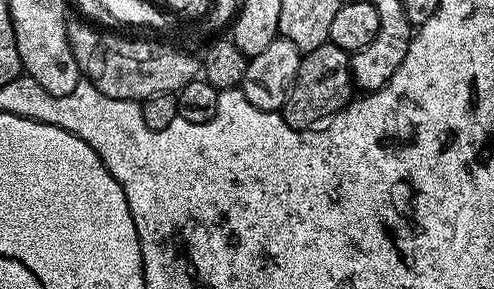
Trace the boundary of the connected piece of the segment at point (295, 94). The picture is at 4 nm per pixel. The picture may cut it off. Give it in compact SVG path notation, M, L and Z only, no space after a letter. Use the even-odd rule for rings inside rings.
M329 42L318 46L318 50L303 53L300 69L294 78L294 86L290 90L288 100L284 103L282 115L291 128L307 130L317 122L341 112L353 96L354 85L349 53Z

